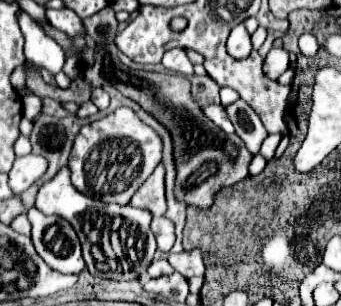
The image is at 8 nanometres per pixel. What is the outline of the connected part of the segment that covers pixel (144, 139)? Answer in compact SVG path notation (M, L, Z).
M121 107L80 129L70 153L68 167L72 171L72 185L80 193L104 203L126 205L130 203L132 195L140 189L140 185L152 175L160 159L162 159L160 135L141 121L132 109Z

